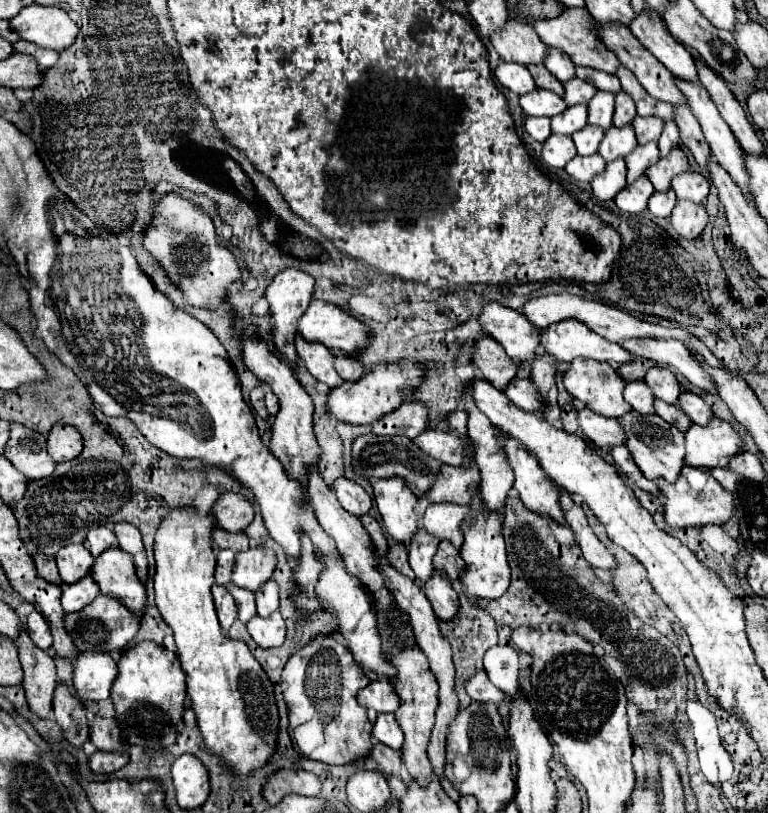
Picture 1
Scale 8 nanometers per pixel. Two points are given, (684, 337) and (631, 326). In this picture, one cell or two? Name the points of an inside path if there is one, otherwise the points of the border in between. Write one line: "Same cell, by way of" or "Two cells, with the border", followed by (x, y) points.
Same cell, by way of (658, 330)

